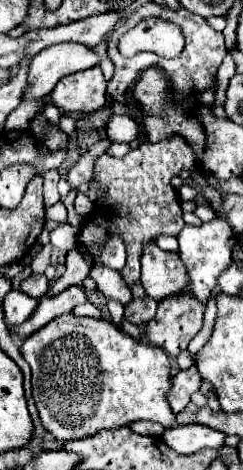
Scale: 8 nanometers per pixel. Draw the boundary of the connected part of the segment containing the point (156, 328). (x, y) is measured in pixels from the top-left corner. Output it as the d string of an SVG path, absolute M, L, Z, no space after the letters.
M192 293L168 297L158 303L156 317L146 325L146 337L152 345L176 357L202 329L202 315L204 305Z

